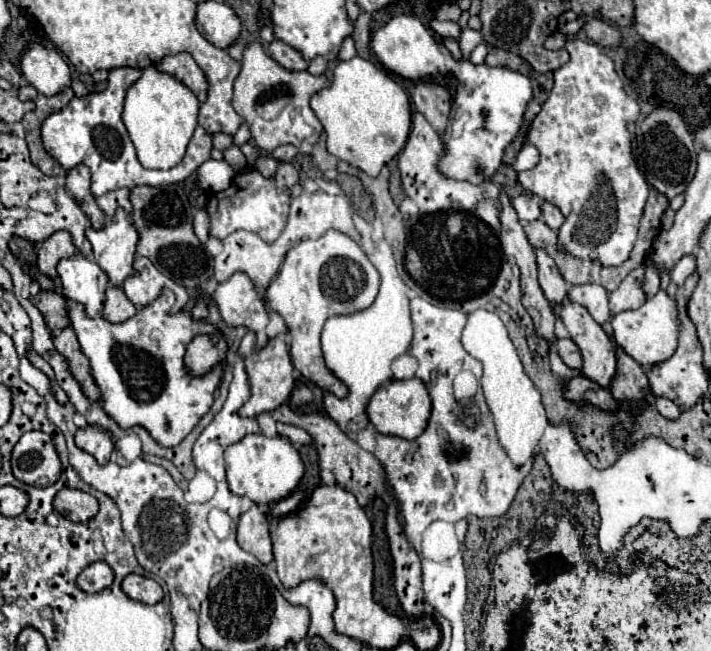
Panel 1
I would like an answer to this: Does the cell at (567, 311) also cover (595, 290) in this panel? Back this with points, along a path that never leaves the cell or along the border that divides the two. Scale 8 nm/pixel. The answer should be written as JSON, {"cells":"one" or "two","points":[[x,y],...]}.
{"cells":"two","points":[[568,297],[574,303],[585,306],[589,314],[595,319],[595,322],[602,325]]}

